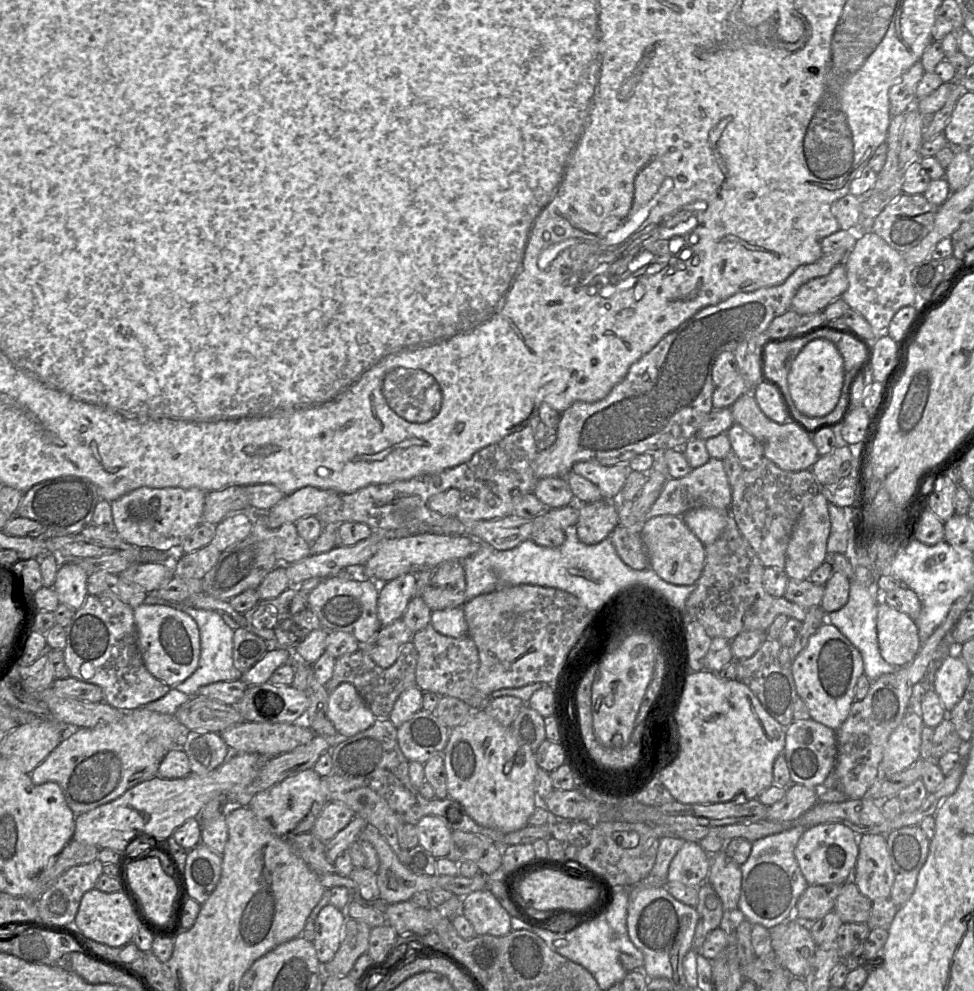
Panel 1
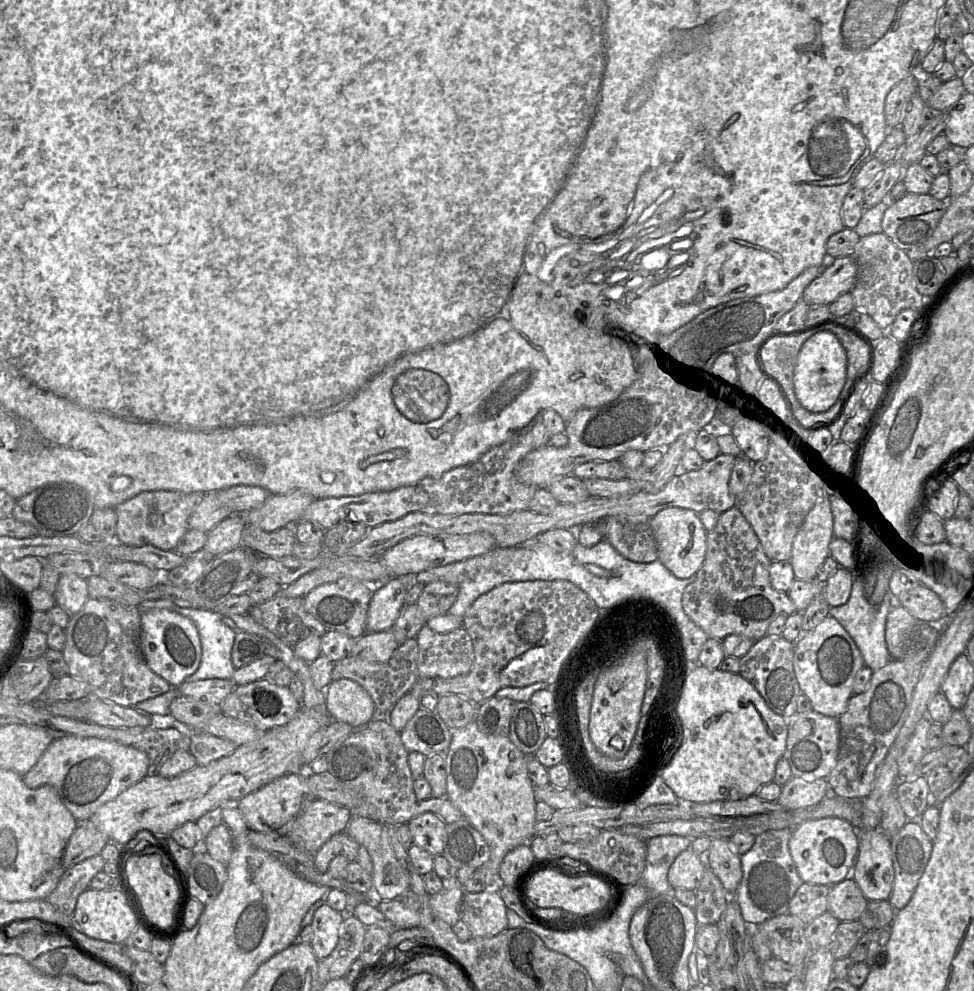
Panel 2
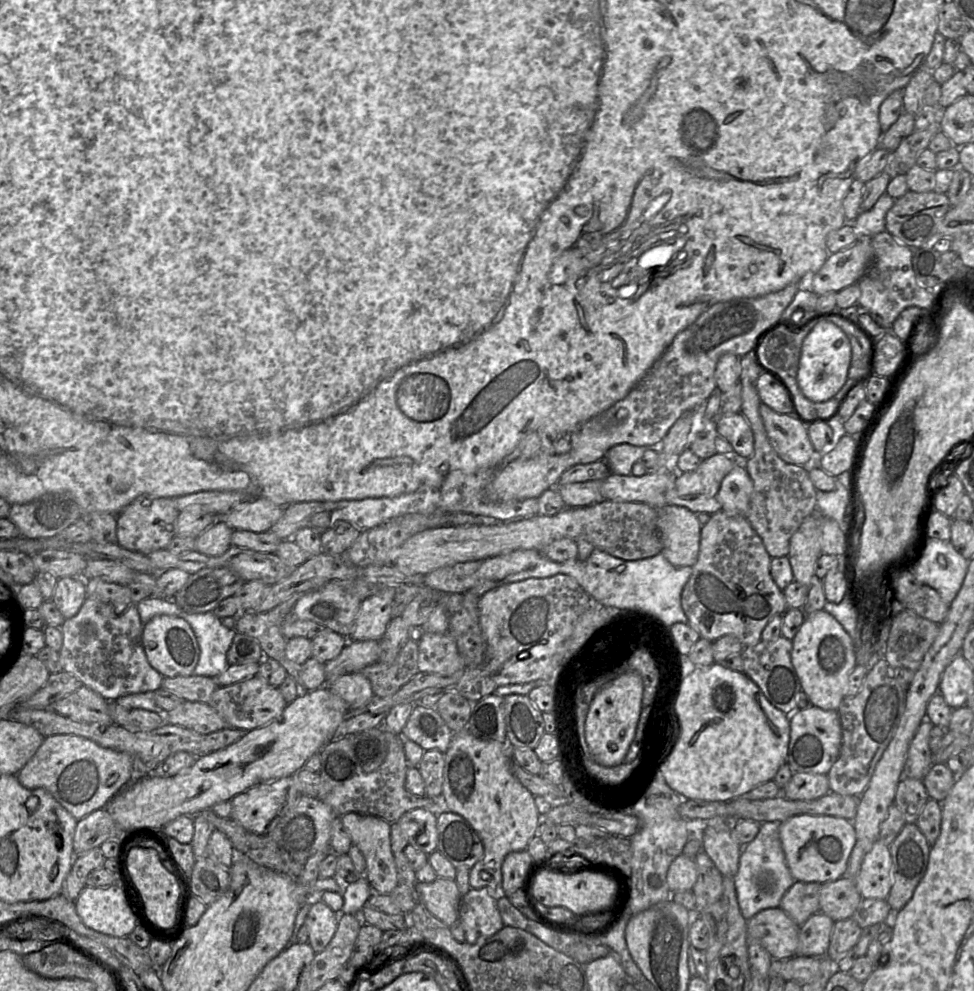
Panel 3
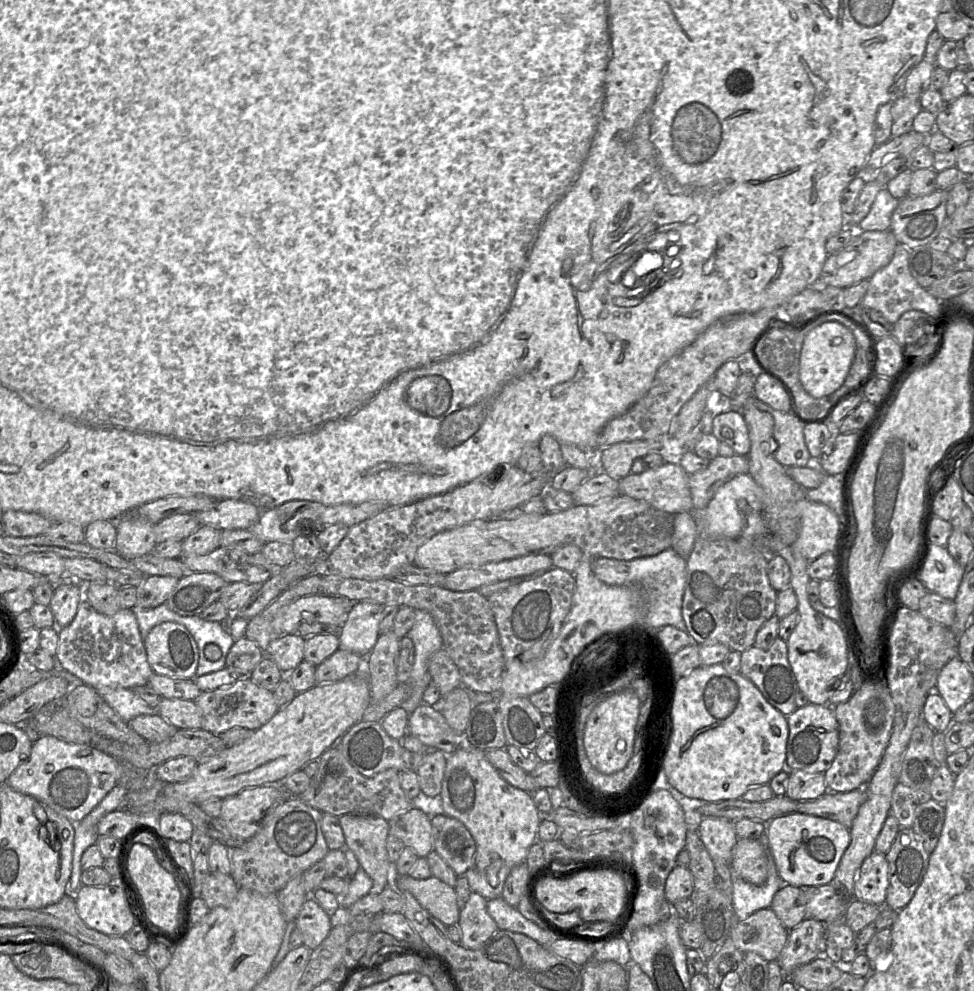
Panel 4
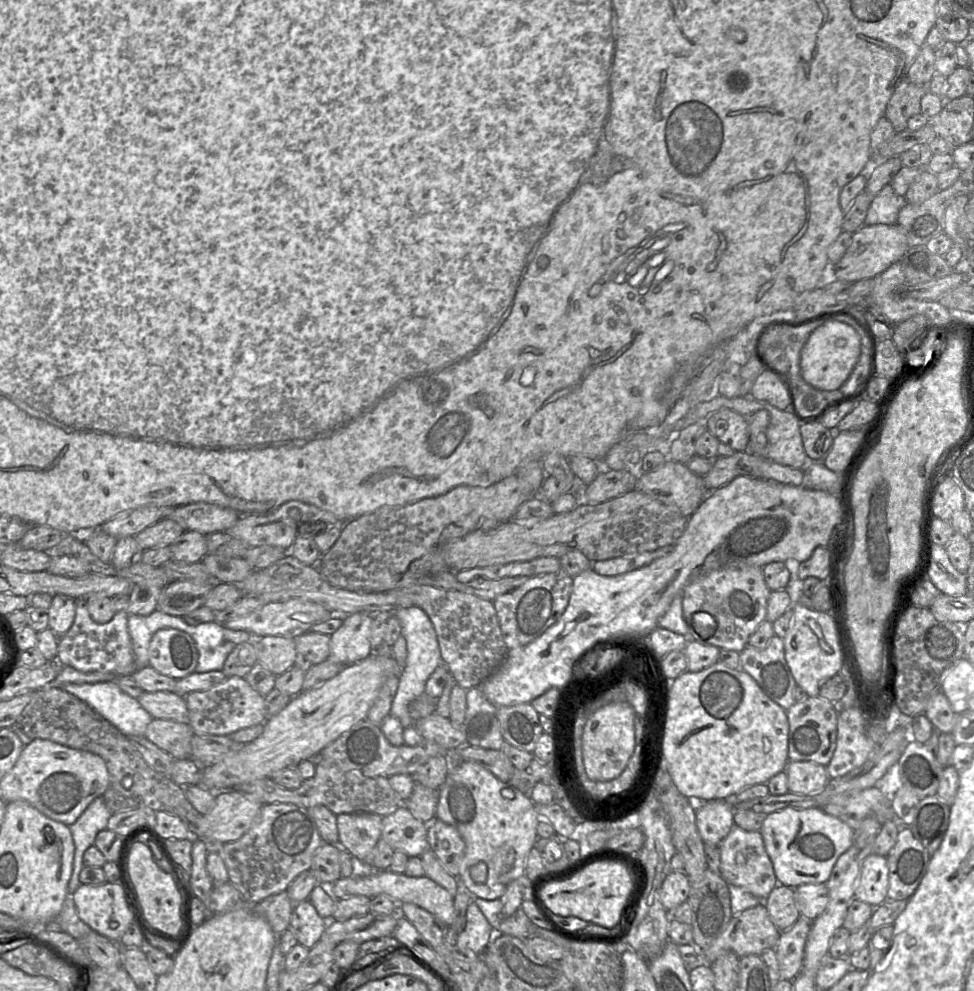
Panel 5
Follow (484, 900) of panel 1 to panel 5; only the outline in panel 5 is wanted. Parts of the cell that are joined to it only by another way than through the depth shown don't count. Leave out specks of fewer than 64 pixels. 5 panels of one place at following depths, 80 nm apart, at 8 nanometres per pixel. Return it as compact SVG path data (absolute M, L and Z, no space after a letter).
M472 901L466 911L466 924L458 934L456 948L467 956L482 953L495 935L479 907Z

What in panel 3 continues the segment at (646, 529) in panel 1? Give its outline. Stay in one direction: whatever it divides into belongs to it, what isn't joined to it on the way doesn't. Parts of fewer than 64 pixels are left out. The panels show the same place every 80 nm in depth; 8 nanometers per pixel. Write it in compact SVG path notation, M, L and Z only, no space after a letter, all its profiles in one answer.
M666 504L657 509L658 529L662 539L661 553L675 567L692 567L698 558L701 523L696 513L684 506Z

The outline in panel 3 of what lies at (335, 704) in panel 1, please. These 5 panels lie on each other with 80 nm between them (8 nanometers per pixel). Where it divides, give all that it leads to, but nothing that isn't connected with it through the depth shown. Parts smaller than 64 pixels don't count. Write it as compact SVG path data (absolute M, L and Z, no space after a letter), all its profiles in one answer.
M361 672L342 675L327 686L347 704L349 710L362 708L374 698L371 683Z

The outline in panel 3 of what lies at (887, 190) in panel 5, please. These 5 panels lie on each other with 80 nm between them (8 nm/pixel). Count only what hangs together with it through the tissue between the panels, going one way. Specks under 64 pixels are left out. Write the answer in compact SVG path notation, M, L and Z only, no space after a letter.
M887 192L880 196L874 206L861 212L852 222L859 237L872 237L886 230L886 214L892 208L895 199Z

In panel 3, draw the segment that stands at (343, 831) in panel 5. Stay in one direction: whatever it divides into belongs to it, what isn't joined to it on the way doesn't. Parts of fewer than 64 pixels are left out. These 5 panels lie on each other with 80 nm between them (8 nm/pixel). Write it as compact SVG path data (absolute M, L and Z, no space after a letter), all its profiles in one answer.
M348 813L341 817L341 822L349 834L352 844L362 853L366 861L365 878L373 893L389 895L398 885L397 868L394 853L391 850L391 824L376 816Z

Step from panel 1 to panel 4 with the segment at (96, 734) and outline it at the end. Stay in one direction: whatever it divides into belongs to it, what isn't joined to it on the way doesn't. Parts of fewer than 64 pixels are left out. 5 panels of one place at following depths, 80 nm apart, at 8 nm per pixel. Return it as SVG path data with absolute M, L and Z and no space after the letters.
M41 735L33 742L28 759L14 770L5 784L17 792L36 798L77 824L120 782L120 778L121 764L114 757L86 744L67 743L53 736Z

